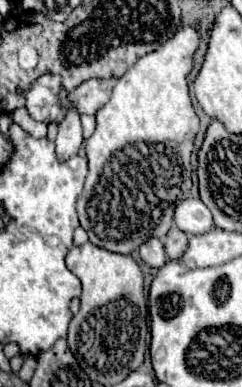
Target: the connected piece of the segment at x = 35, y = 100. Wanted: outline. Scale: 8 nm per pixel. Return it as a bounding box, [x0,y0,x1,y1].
[26,74,64,122]

